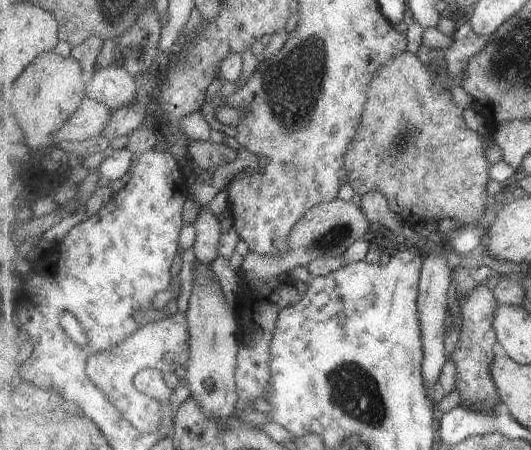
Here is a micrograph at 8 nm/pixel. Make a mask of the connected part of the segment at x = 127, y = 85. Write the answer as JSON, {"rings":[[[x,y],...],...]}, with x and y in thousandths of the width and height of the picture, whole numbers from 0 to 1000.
{"rings":[[[198,144],[173,153],[164,211],[218,247],[258,222],[258,198],[258,176],[241,149]]]}

